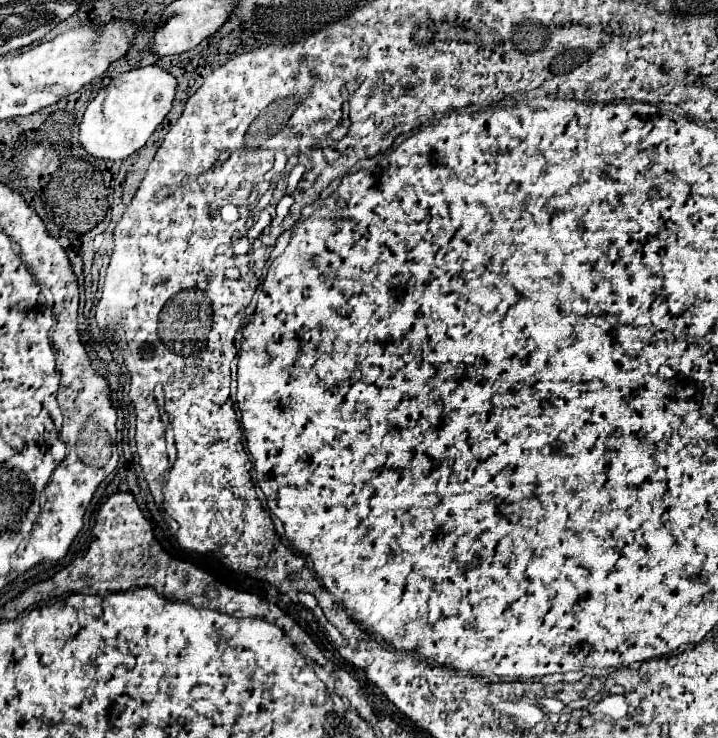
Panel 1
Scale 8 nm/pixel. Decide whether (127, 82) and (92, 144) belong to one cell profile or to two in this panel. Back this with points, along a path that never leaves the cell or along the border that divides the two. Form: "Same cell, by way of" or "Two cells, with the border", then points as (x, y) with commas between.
Same cell, by way of (125, 113)

